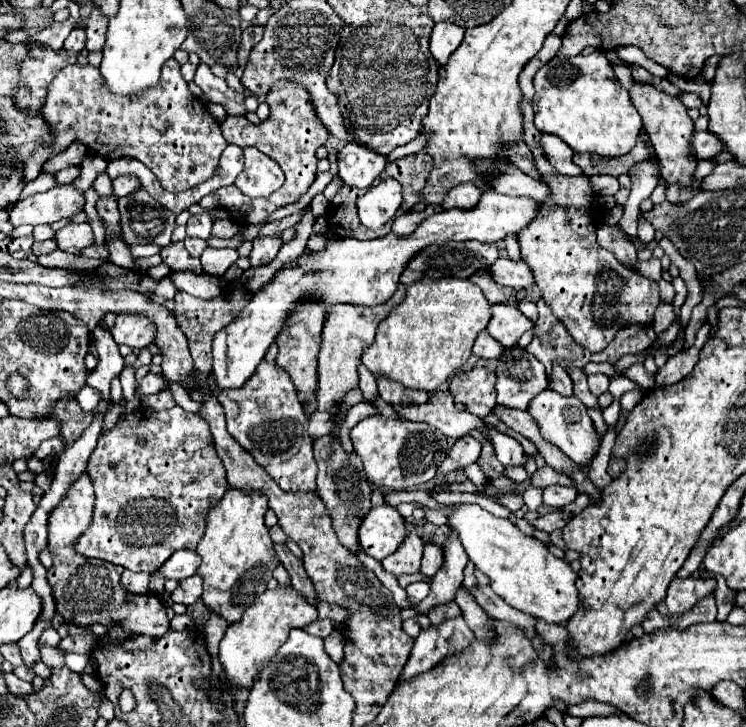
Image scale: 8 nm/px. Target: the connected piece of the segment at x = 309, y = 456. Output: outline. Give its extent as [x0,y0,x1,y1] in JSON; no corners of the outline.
[217,361,318,491]

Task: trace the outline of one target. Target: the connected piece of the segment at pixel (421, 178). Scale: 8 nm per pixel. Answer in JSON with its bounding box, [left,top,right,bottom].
[381,151,433,213]

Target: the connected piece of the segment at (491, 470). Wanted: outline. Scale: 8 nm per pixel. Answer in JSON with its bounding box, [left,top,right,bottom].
[471,431,505,479]

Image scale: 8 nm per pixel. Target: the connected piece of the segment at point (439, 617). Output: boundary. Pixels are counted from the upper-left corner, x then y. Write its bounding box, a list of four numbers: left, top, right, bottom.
[427,601,461,625]

